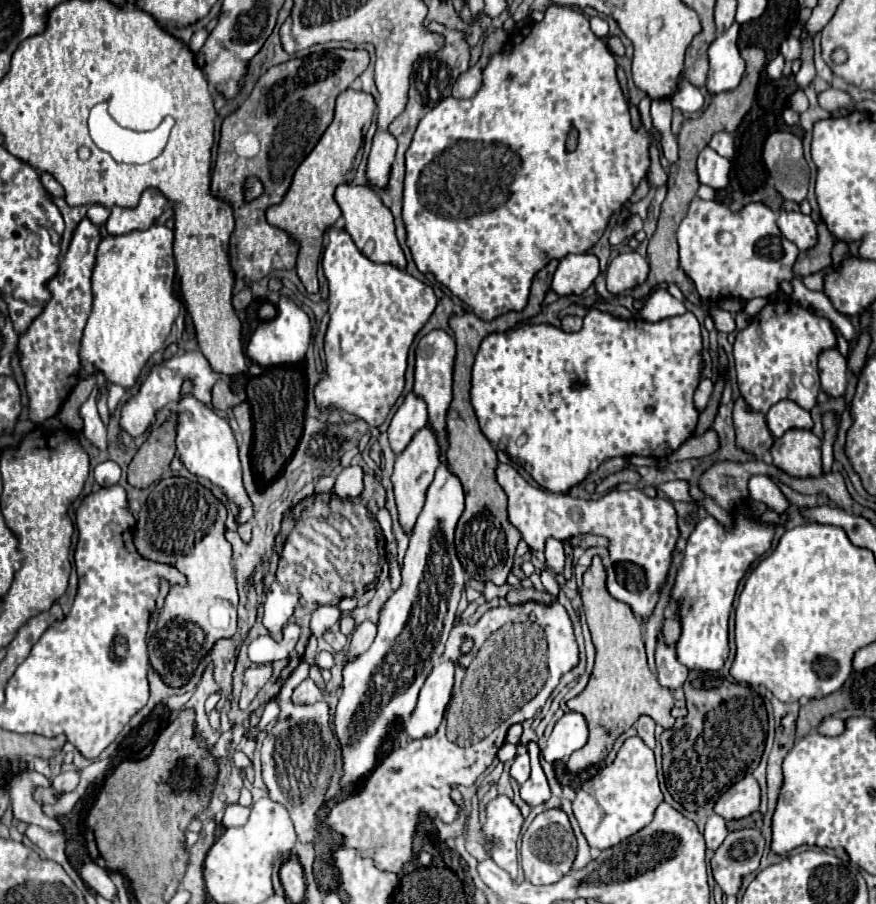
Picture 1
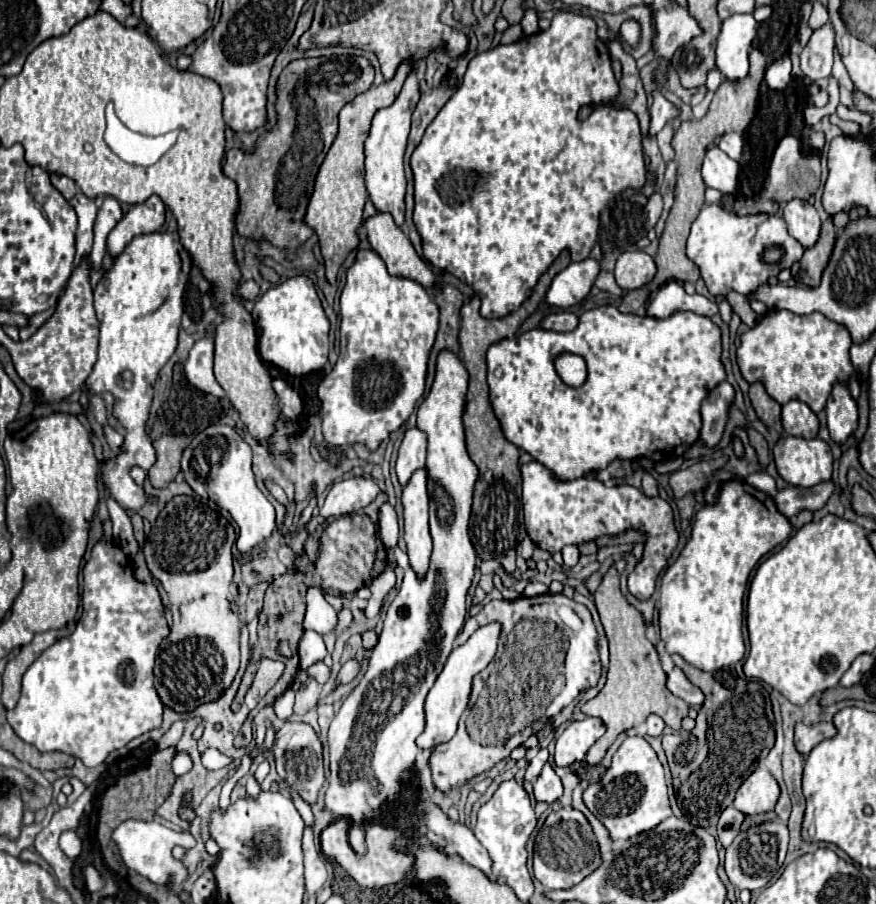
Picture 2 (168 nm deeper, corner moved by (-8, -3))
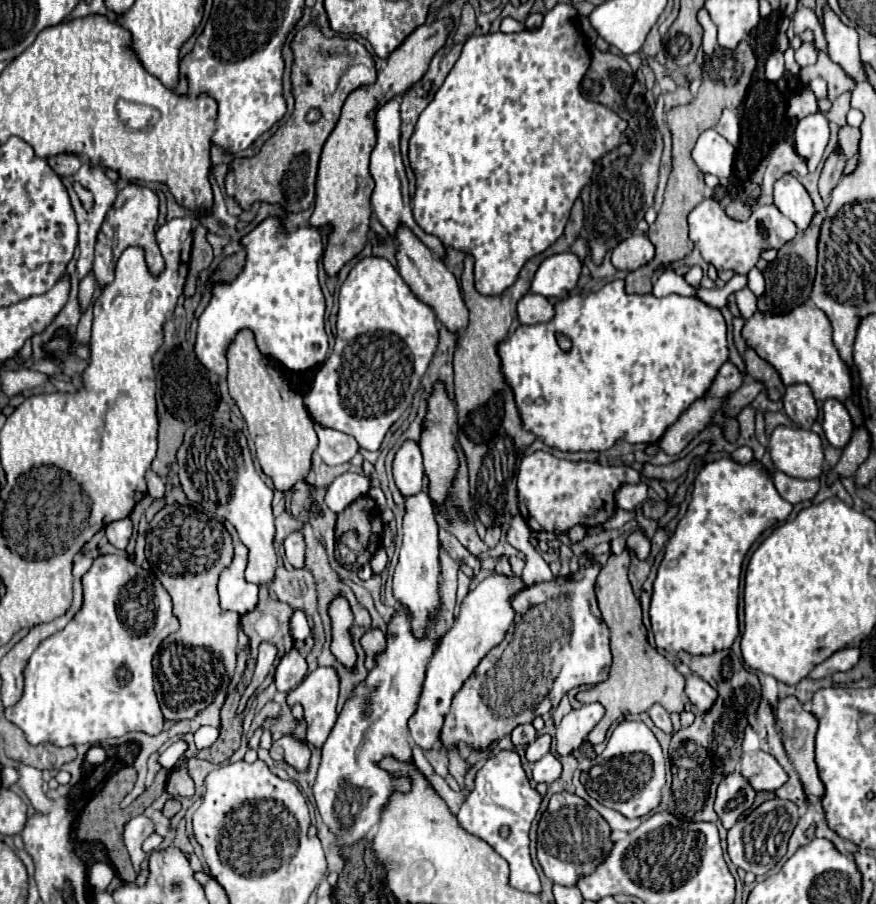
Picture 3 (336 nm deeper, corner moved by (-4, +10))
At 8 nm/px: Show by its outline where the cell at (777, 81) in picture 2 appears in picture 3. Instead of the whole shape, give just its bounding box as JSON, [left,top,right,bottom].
[765,52,785,82]

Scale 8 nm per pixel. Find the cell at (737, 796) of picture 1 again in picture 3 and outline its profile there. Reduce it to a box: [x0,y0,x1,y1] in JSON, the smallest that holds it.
[741,752,787,792]

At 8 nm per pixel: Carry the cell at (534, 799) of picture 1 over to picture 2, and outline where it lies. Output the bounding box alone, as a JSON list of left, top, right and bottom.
[533,762,563,803]

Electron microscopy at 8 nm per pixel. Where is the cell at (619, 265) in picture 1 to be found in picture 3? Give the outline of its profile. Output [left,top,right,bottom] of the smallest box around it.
[611,234,653,270]

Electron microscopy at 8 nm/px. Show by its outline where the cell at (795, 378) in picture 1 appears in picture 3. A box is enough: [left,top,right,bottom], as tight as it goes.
[741,304,851,402]

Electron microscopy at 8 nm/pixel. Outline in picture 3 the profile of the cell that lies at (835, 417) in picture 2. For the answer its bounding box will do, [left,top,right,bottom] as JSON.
[823,398,853,448]

